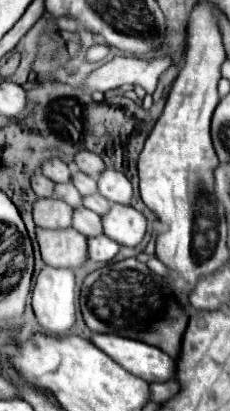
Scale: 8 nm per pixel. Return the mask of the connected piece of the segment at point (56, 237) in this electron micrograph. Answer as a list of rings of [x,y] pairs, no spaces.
[[[36,228],[36,240],[40,246],[42,260],[54,268],[78,268],[88,260],[86,236],[74,228],[46,230]]]

